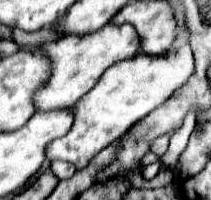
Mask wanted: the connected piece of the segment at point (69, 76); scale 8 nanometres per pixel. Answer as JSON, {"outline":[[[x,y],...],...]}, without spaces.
{"outline":[[[107,23],[89,35],[65,35],[55,41],[47,41],[37,47],[49,59],[49,79],[41,83],[35,91],[33,103],[37,111],[49,111],[49,107],[71,107],[79,97],[83,97],[101,77],[101,73],[127,57],[133,57],[139,49],[139,35],[131,25]]]}

